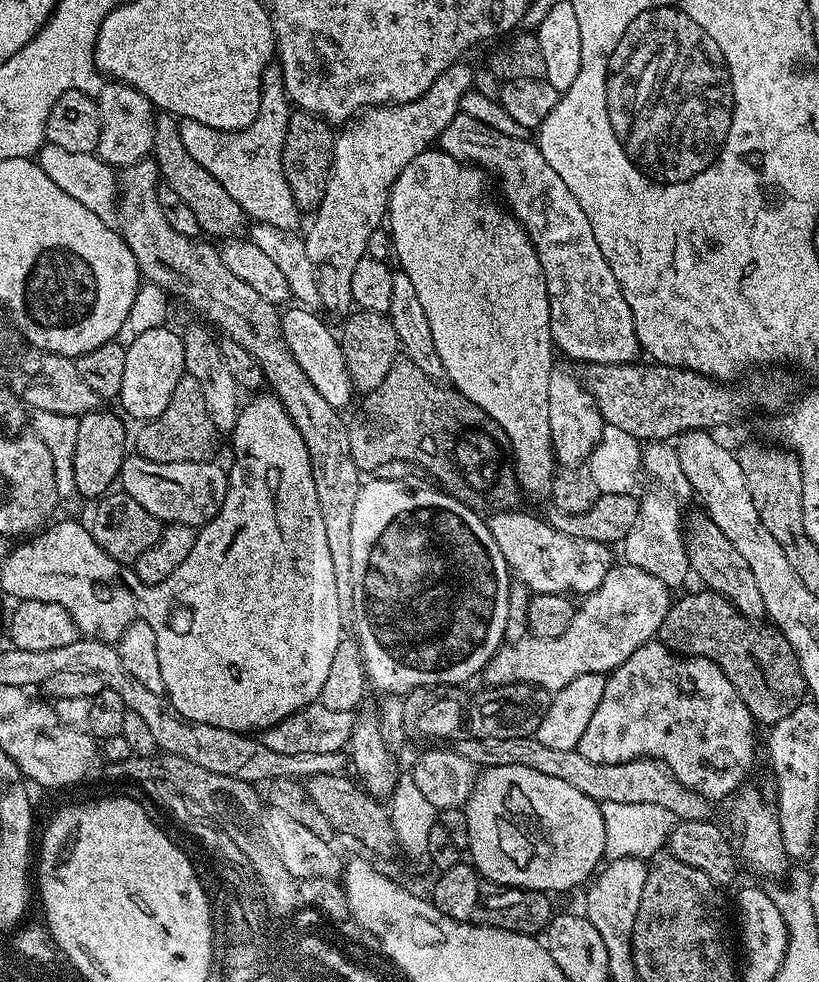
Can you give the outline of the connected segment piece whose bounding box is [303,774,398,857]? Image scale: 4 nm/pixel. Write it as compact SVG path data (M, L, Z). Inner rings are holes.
M318 774L307 777L303 781L304 789L318 802L318 810L330 818L333 833L349 836L357 840L373 857L397 855L396 826L392 813L387 807L383 808L381 801L365 792L363 787L348 774Z

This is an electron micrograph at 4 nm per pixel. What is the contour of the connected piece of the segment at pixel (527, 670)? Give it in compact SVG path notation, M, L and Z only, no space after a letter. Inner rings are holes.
M620 562L612 567L602 586L579 601L574 622L558 638L538 638L531 634L523 640L500 645L484 667L485 685L532 684L551 694L574 682L582 674L612 672L638 646L649 643L659 633L670 607L670 589L646 570Z

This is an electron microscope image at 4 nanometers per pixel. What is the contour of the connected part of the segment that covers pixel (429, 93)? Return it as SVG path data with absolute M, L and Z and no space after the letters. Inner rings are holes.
M457 62L442 70L430 90L426 90L426 94L422 94L417 100L363 109L343 129L345 132L340 132L335 137L332 172L329 174L325 196L314 209L316 217L308 228L308 234L303 237L306 251L317 272L320 303L324 308L328 307L332 312L347 313L353 307L350 282L354 278L354 266L358 266L358 262L366 254L370 234L385 223L392 183L396 181L398 174L402 174L407 164L418 158L418 154L429 151L439 141L442 130L450 126L450 122L460 111L459 100L473 91L474 68L464 63Z

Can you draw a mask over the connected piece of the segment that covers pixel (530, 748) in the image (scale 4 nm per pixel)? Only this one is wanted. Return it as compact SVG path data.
M535 735L497 740L467 739L457 739L457 744L454 744L455 751L460 752L462 758L470 758L470 762L474 762L481 769L494 766L530 766L530 770L538 770L538 774L558 778L561 782L574 786L574 790L582 790L586 798L595 800L599 805L606 802L654 803L672 810L681 821L707 820L710 816L710 801L686 790L682 782L674 778L672 769L666 767L661 760L645 758L617 764L599 764L590 762L590 758L582 758L579 750L574 748L554 750L550 746L542 746L542 742L538 742Z

